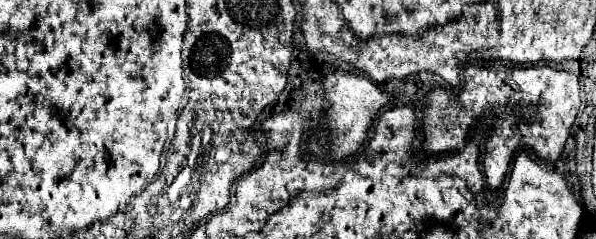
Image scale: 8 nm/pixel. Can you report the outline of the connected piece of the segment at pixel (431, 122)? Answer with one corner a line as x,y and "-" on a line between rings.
501,65
501,67
467,67
465,69
465,79
463,79
463,87
459,93
449,93
441,87
435,87
429,93
427,99
427,107
423,113
423,131
425,131
425,141
423,147
431,153
439,153
439,151
454,151
465,146
468,141
469,133
472,127
481,121
487,121
491,125
491,137
485,139
485,159
483,159
483,167
485,167
485,177
487,177
487,185
491,189
501,187
512,161
514,152
525,148
533,149
541,159
549,159
549,161
557,161
563,145
569,137
569,129
575,121
575,115
580,110
580,85
579,79
573,73
565,73
565,71
555,71
547,65
543,67
529,67
529,69
519,69
519,67
511,67
511,65

